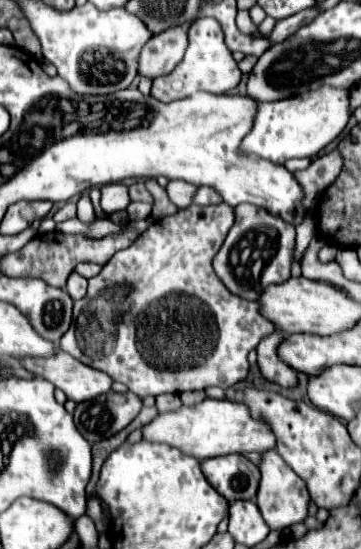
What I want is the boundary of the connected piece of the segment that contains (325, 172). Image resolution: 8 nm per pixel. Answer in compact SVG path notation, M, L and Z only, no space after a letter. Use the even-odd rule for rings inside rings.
M335 149L327 155L313 159L307 169L295 173L295 179L299 179L305 191L305 207L313 209L317 205L317 199L331 185L331 179L335 179L341 173L341 167L343 167L343 157L341 151Z

